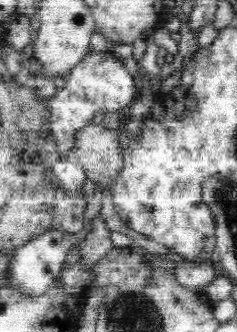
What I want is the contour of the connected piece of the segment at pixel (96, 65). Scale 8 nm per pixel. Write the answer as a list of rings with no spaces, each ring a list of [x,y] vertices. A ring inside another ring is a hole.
[[[88,54],[84,62],[80,62],[66,75],[66,86],[49,100],[52,113],[52,138],[56,143],[58,153],[62,158],[70,157],[75,135],[82,128],[92,123],[92,116],[96,112],[118,113],[118,110],[127,110],[134,102],[133,76],[124,70],[124,64],[116,62],[110,54]]]

